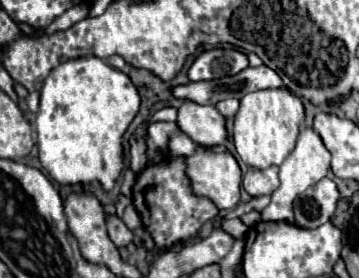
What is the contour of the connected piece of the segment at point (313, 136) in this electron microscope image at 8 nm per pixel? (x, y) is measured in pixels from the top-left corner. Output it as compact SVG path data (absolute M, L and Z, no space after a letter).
M301 129L295 149L291 151L291 155L279 167L281 185L271 195L271 203L261 211L263 221L287 221L287 223L293 223L293 199L299 193L303 193L307 187L321 181L329 173L329 161L331 161L331 155L329 155L327 147L323 145L319 133L313 133L313 129Z

